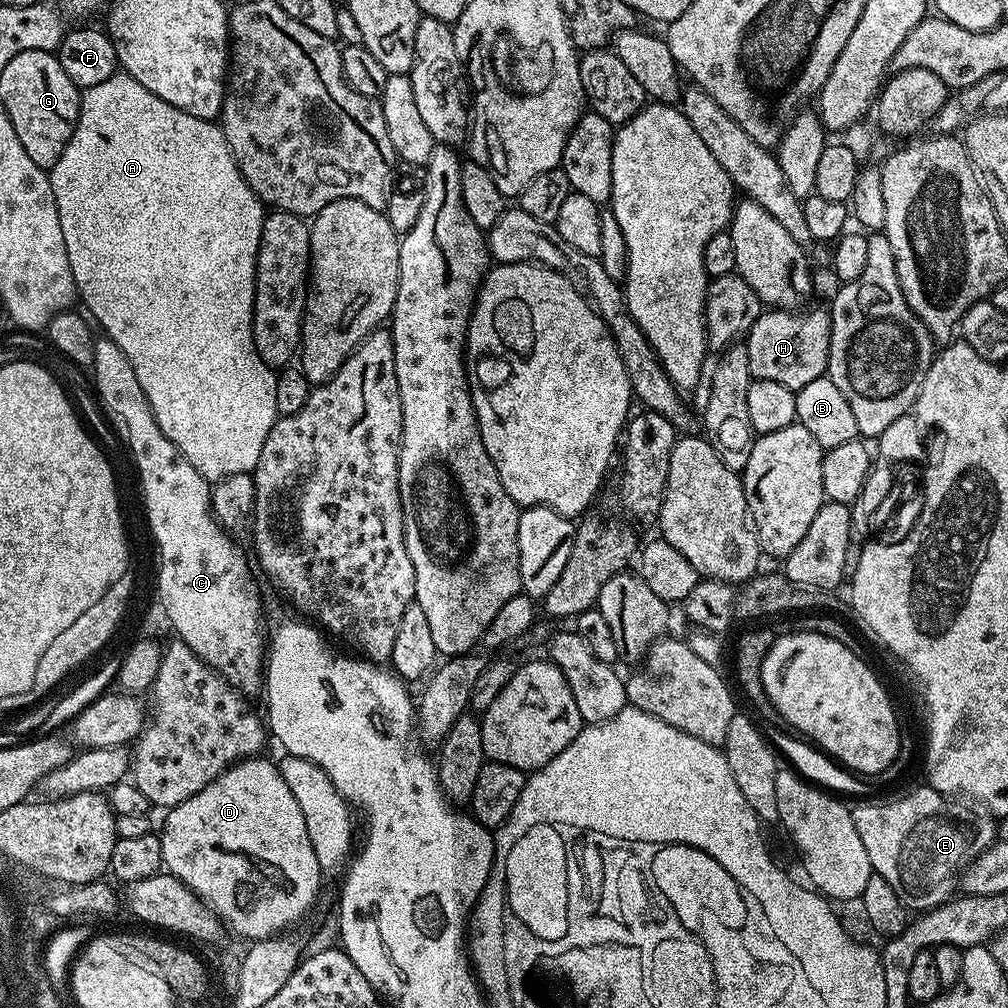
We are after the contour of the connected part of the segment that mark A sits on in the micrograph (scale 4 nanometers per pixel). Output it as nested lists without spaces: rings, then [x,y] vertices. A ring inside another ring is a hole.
[[[120,70],[115,76],[106,78],[106,82],[98,82],[98,86],[90,86],[81,91],[80,113],[74,134],[70,142],[66,142],[66,150],[62,150],[62,158],[58,158],[56,165],[50,169],[50,179],[54,202],[58,206],[62,238],[66,242],[66,258],[70,258],[70,274],[74,274],[79,299],[84,299],[88,307],[87,315],[97,325],[100,323],[104,327],[103,335],[114,341],[118,350],[126,354],[126,358],[130,358],[130,366],[134,366],[134,374],[138,374],[142,394],[146,394],[146,402],[162,434],[166,434],[166,438],[178,446],[190,466],[194,466],[194,470],[198,470],[198,474],[202,474],[209,482],[225,480],[234,474],[255,473],[258,454],[262,454],[262,446],[266,446],[266,438],[278,419],[275,394],[277,373],[258,354],[252,333],[256,259],[266,206],[256,197],[254,190],[250,190],[246,178],[242,178],[219,123],[194,118],[194,114],[186,114],[186,110],[178,110],[178,106],[162,102],[158,94],[150,94],[142,82]]]

